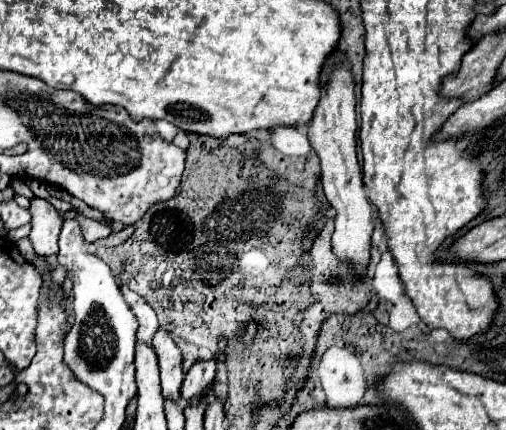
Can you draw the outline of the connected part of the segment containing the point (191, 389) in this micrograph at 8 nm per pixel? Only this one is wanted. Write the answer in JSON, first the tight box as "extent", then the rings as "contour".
{"extent":[181,360,217,406],"contour":[[[207,360],[207,362],[195,362],[191,370],[187,372],[183,386],[181,386],[181,404],[187,406],[187,402],[195,402],[203,390],[211,390],[213,378],[217,370],[217,360]]]}

